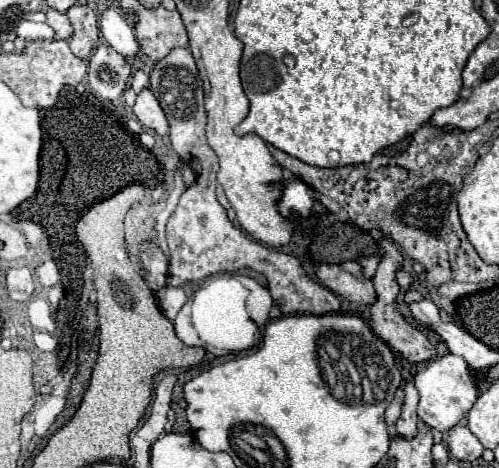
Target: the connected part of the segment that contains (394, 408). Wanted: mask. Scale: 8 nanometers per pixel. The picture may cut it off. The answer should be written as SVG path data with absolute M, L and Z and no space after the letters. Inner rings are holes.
M399 387L397 391L395 391L395 397L393 397L393 401L391 401L391 405L387 407L387 411L385 411L385 421L387 421L387 425L393 429L393 425L395 425L395 421L399 419L399 413L401 413L401 405L403 405L403 389Z

